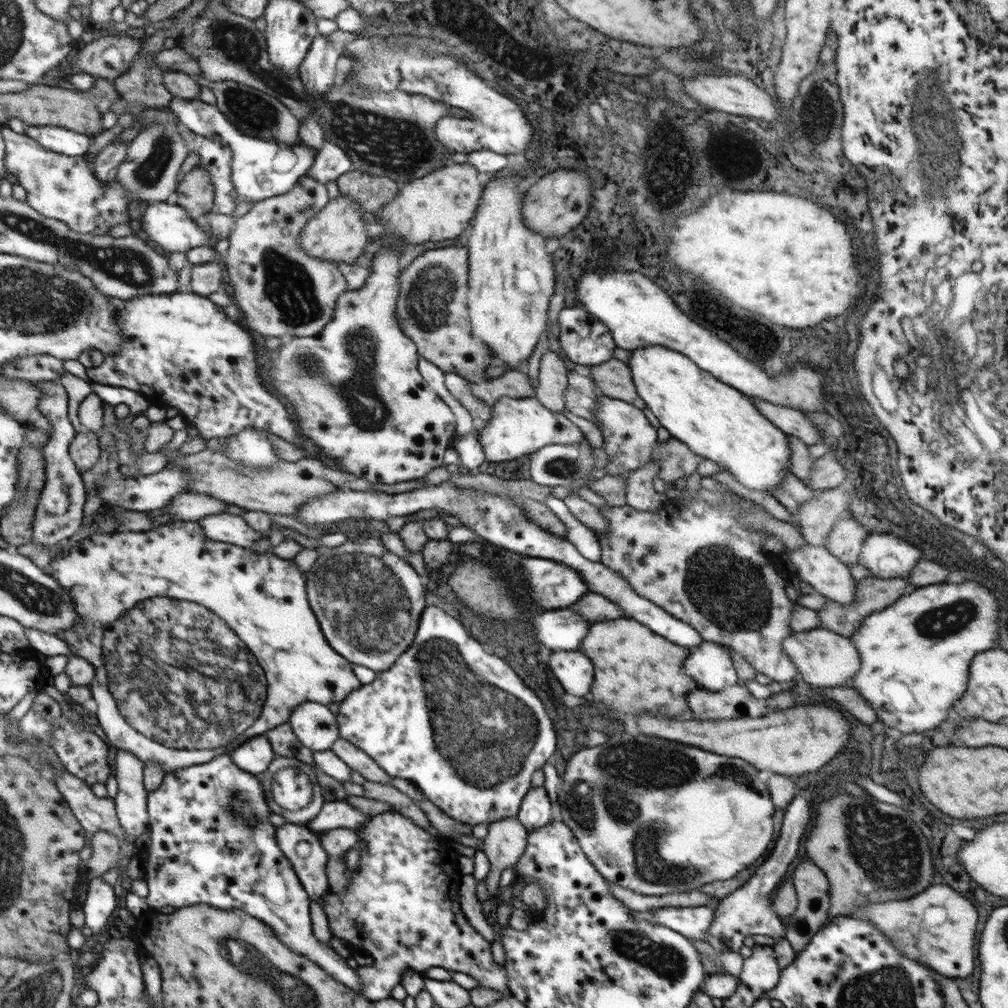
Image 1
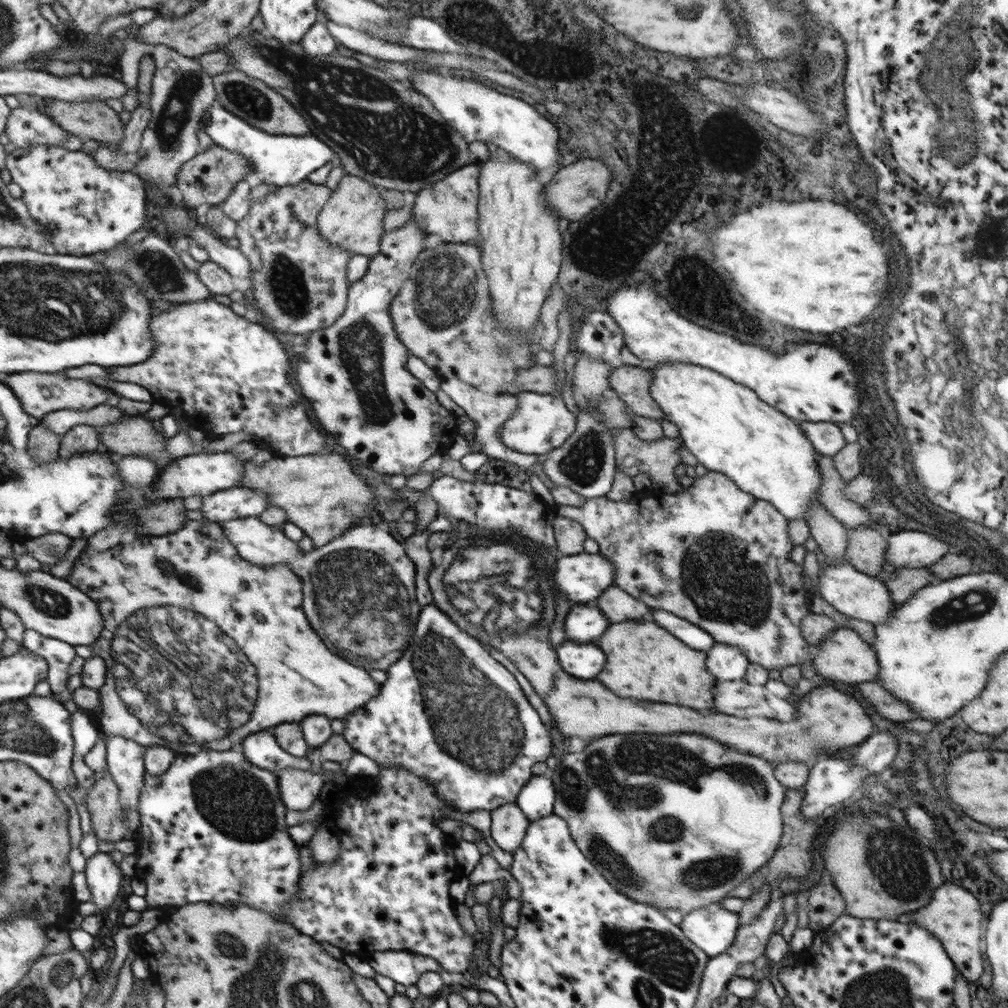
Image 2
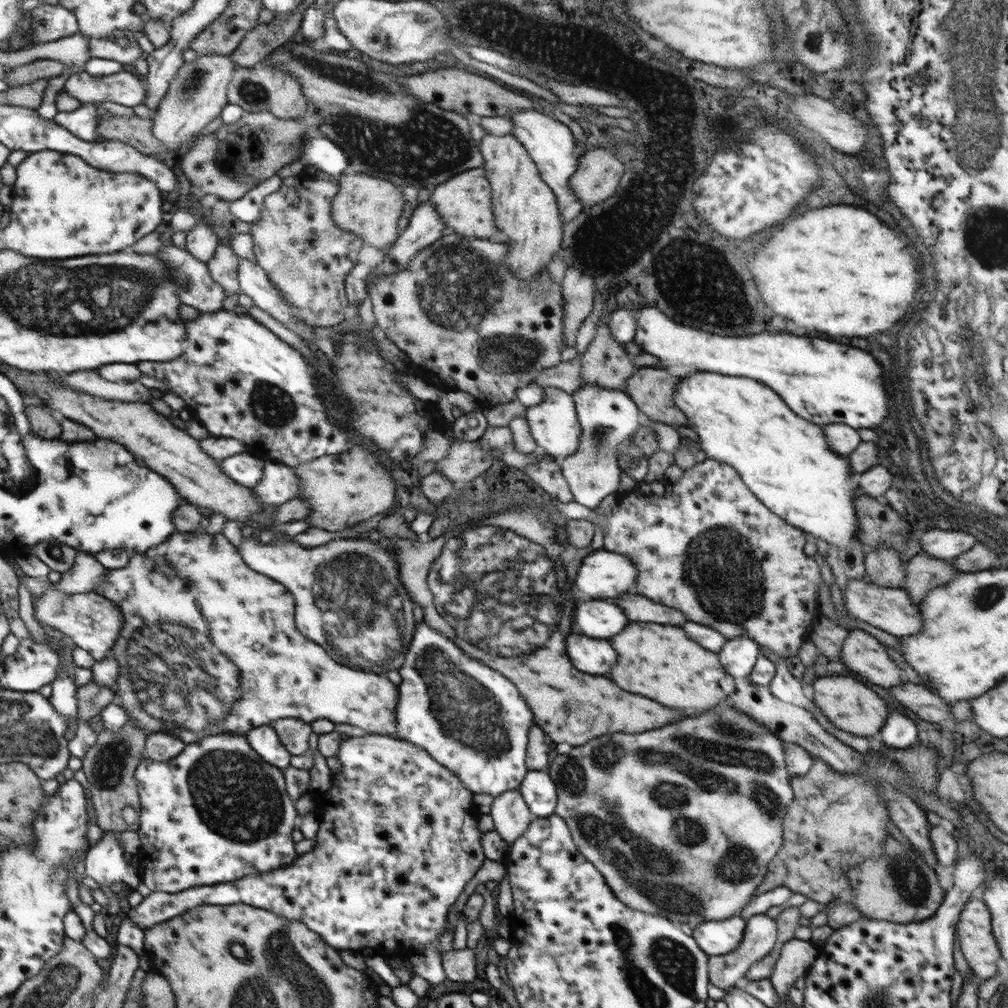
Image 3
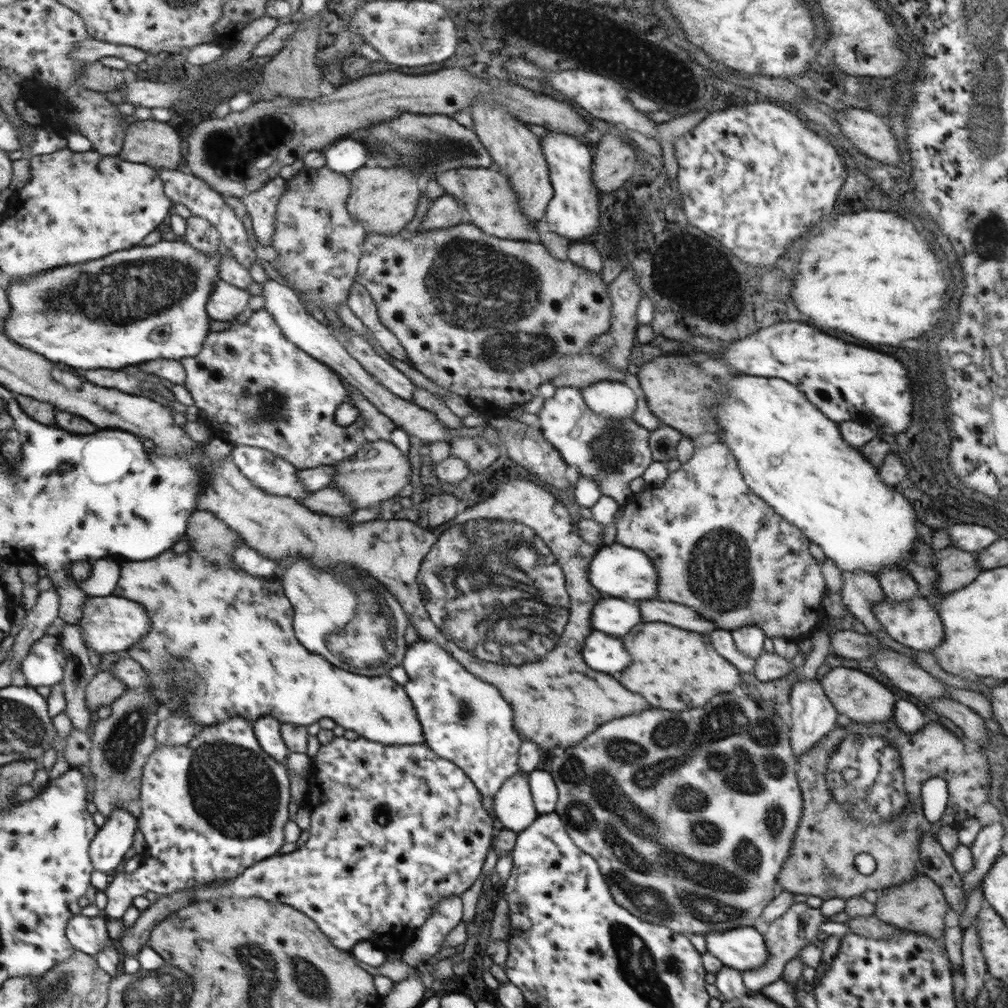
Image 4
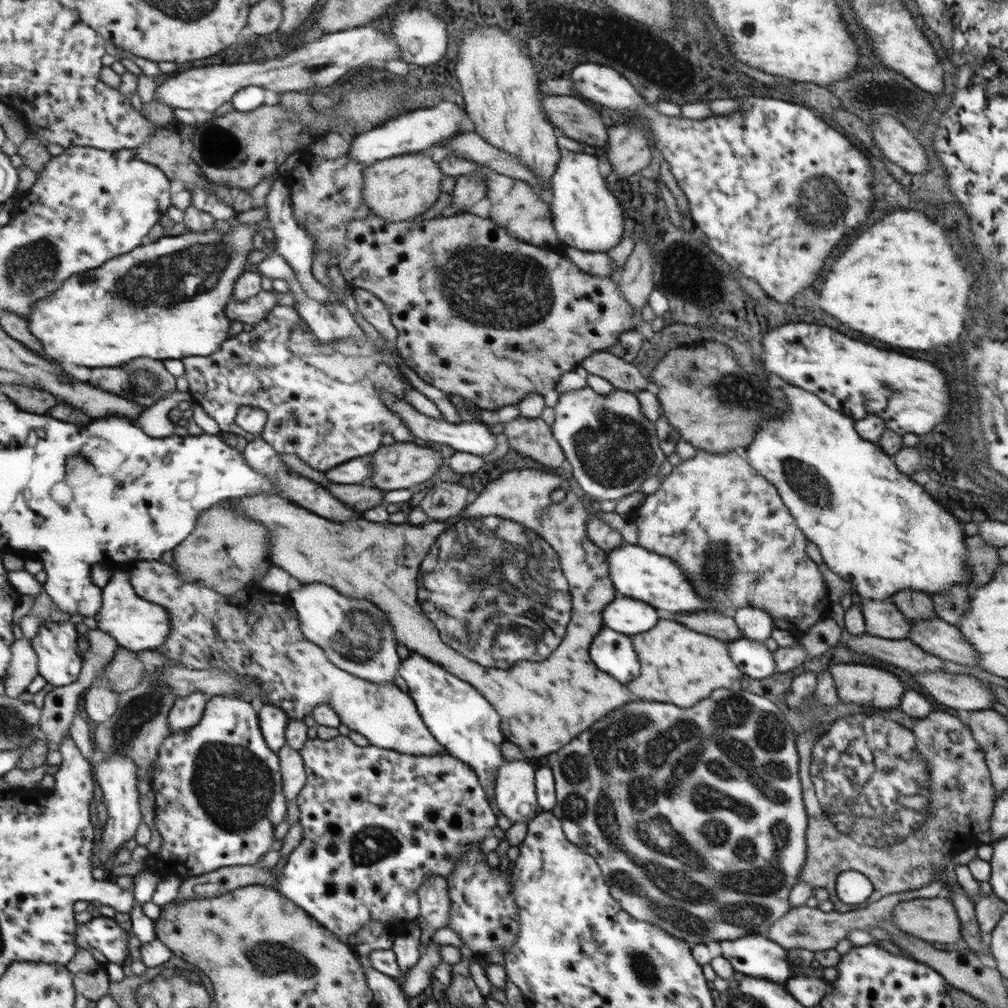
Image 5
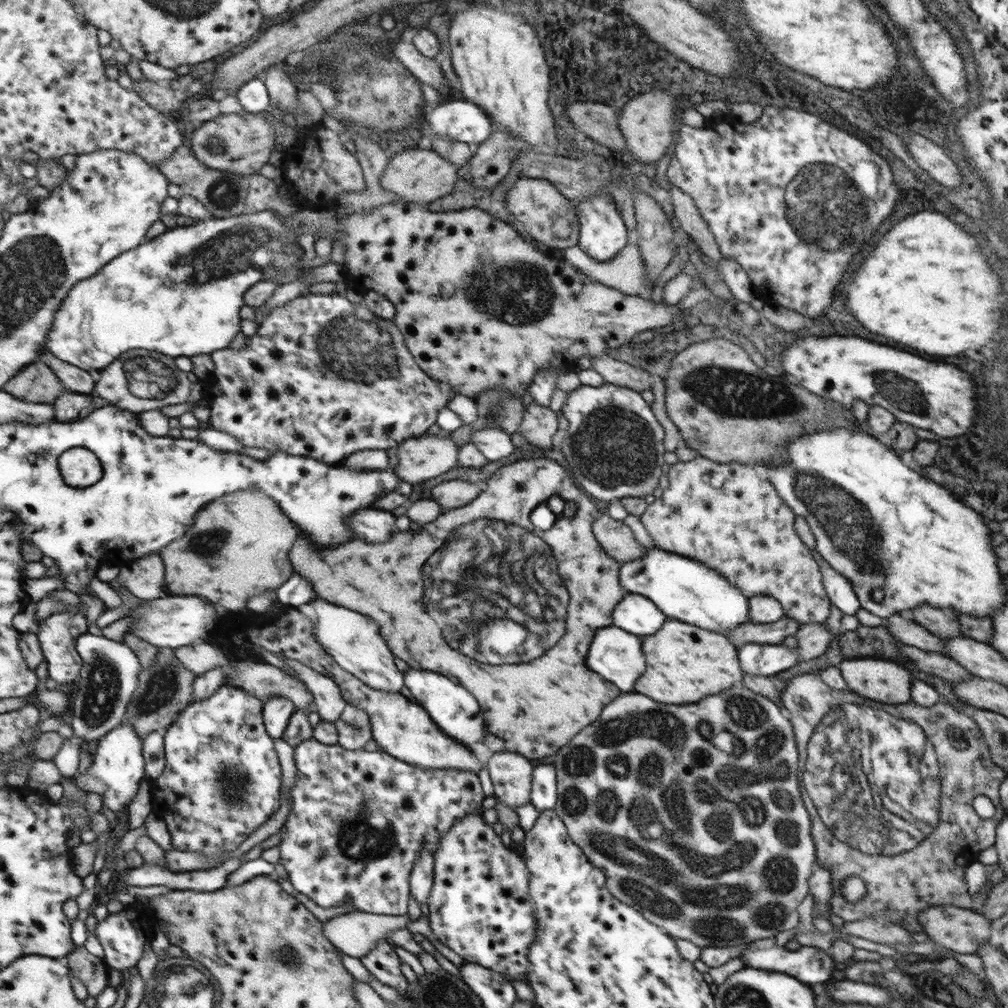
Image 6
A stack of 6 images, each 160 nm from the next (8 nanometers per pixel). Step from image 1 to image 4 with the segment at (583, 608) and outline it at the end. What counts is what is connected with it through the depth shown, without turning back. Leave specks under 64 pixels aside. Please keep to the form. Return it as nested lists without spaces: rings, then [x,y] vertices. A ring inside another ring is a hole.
[[[657,598],[641,600],[638,606],[643,622],[665,622],[691,632],[711,632],[716,628],[704,618],[699,618],[691,608]]]

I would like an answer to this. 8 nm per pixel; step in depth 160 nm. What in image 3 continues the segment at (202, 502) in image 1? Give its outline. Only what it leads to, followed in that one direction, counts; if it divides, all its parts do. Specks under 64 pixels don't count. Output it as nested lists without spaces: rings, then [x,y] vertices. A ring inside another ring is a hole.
[[[267,462],[265,477],[255,487],[255,494],[264,507],[277,506],[299,495],[301,480],[293,467],[278,462]]]

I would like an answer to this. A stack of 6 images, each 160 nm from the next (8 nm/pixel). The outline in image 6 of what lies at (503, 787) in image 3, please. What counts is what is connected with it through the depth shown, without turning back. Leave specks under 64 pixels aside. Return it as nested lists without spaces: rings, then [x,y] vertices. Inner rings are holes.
[[[405,667],[405,672],[406,687],[412,694],[414,702],[422,706],[431,720],[448,737],[463,743],[463,746],[467,748],[470,748],[471,744],[482,743],[482,736],[487,733],[487,728],[483,724],[485,716],[483,716],[482,708],[477,706],[477,701],[472,693],[467,692],[467,689],[455,684],[442,673],[408,667]]]

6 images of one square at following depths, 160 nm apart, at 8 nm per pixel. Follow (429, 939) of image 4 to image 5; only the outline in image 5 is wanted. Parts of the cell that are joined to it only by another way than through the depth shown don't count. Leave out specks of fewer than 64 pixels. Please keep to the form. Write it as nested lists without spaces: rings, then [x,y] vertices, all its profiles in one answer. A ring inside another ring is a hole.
[[[431,875],[418,888],[421,904],[417,924],[420,928],[437,930],[447,926],[449,922],[449,894],[447,883],[442,876]]]

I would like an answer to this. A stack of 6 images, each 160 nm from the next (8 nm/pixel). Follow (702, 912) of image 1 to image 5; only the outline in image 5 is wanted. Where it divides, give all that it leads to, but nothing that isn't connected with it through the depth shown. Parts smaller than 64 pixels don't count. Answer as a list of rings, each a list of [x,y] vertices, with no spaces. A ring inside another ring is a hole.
[[[748,934],[735,940],[719,940],[721,958],[740,976],[768,979],[783,984],[795,976],[786,960],[786,949],[770,938]]]

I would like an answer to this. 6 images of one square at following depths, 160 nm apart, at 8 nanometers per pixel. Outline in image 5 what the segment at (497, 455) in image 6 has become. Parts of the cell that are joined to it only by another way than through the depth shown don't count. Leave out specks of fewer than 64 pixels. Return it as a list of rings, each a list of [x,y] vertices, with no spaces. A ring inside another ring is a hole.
[[[389,388],[380,389],[380,393],[387,403],[387,408],[391,408],[391,410],[399,416],[399,420],[406,425],[414,438],[419,438],[419,440],[421,439],[429,444],[445,444],[445,446],[453,448],[454,452],[465,452],[475,454],[479,457],[483,457],[495,449],[495,435],[489,431],[487,425],[484,425],[479,421],[449,424],[449,422],[446,422],[443,419],[427,417],[417,412],[417,410],[404,399],[396,398],[396,396],[388,392],[388,390]]]

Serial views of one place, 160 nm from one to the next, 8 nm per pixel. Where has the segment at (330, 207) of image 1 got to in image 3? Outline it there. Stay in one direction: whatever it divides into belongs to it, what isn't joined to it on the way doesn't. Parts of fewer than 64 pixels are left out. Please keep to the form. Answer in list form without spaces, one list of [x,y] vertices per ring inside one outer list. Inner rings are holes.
[[[350,171],[342,174],[339,184],[340,191],[334,198],[332,215],[336,225],[378,249],[393,243],[397,239],[397,221],[403,208],[401,188],[391,184],[391,181]]]

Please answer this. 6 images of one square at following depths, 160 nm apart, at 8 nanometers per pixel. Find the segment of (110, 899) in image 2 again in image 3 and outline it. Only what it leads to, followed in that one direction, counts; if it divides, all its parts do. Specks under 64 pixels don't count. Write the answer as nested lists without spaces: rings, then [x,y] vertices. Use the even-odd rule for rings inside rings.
[[[104,831],[101,840],[89,847],[85,873],[97,884],[110,887],[111,884],[124,882],[134,889],[142,883],[141,868],[135,868],[125,860],[121,833]]]

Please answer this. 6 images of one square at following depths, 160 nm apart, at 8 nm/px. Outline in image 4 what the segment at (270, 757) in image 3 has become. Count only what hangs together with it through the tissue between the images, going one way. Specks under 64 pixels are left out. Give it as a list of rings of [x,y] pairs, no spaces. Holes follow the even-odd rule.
[[[265,715],[254,722],[254,731],[265,752],[285,764],[291,750],[282,737],[282,722],[273,715]]]

